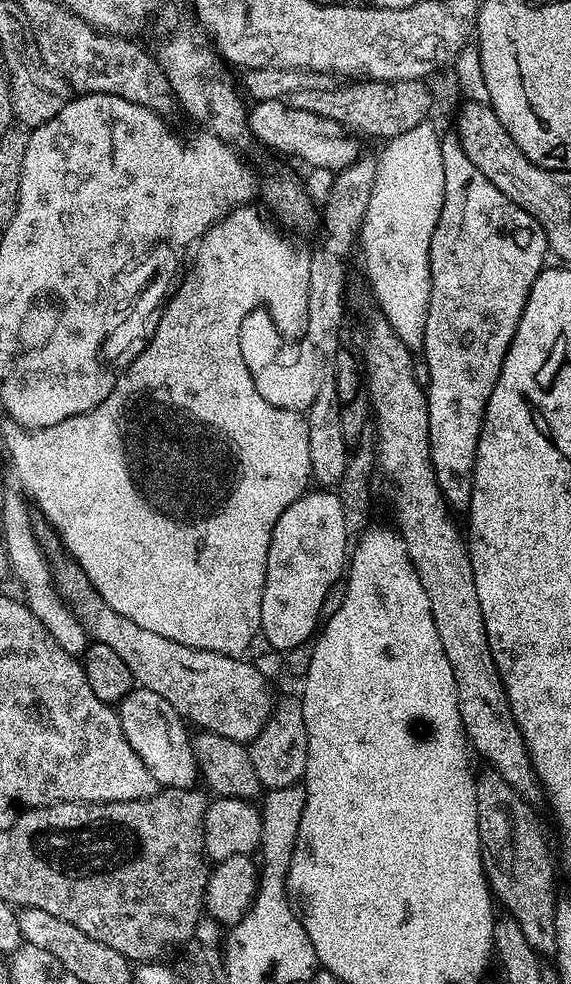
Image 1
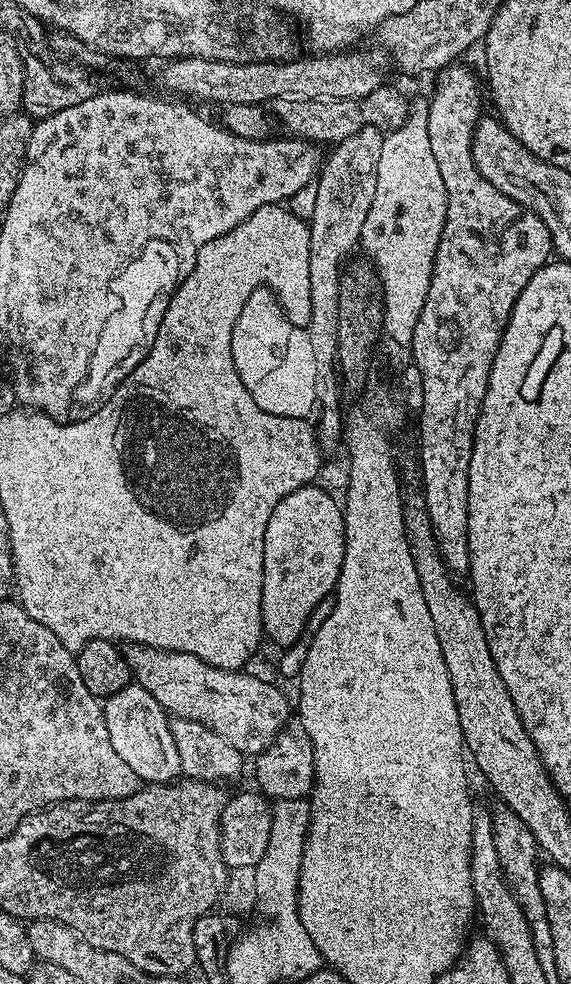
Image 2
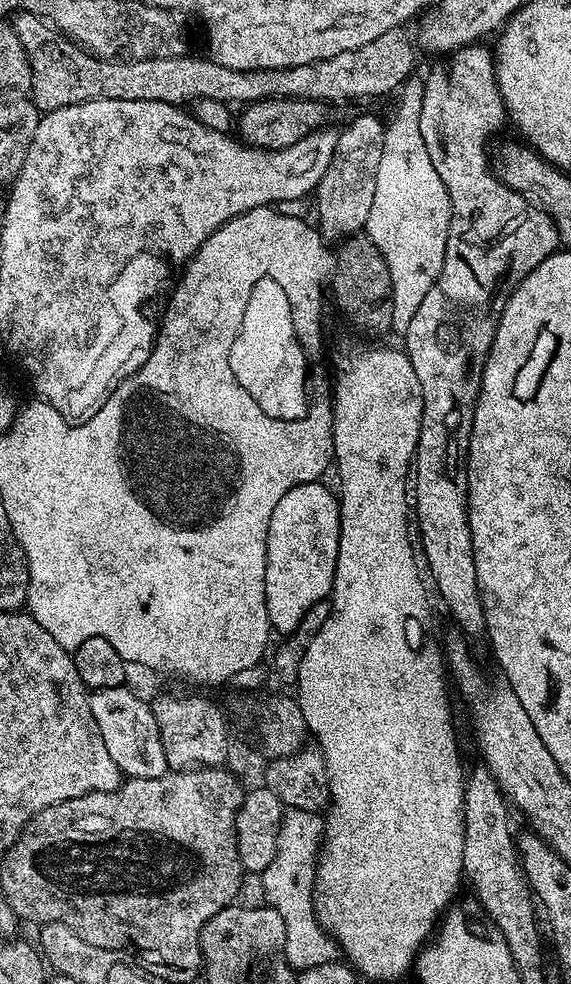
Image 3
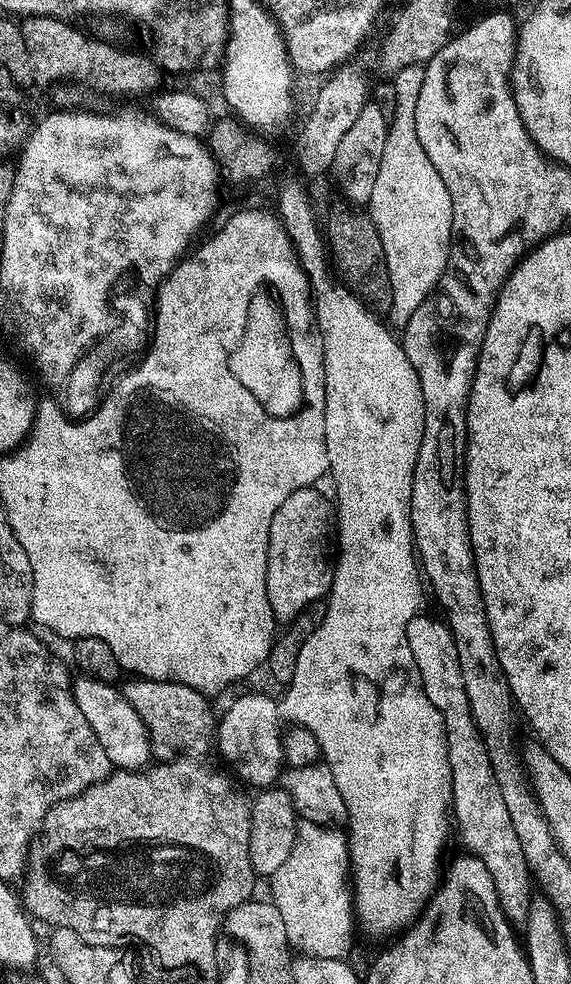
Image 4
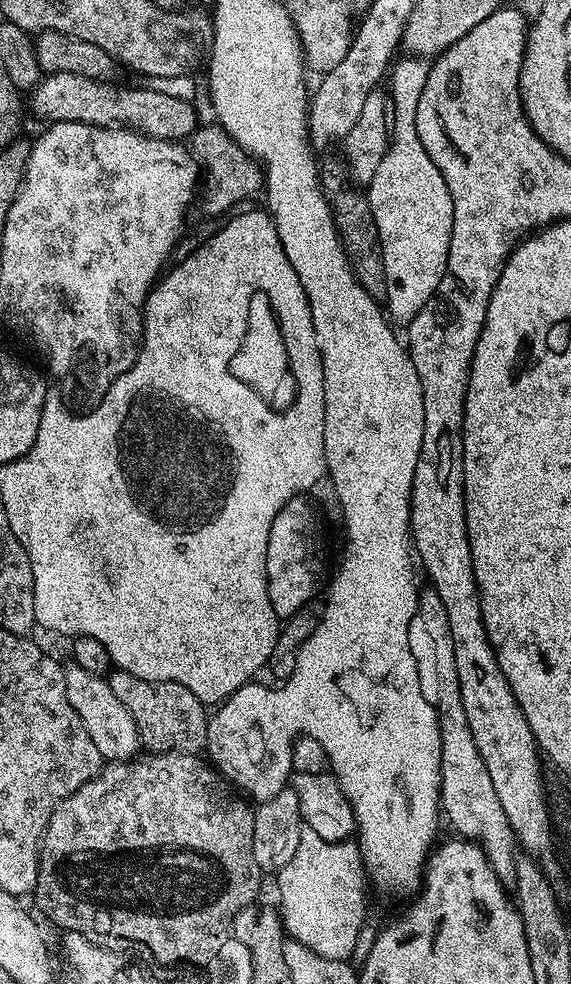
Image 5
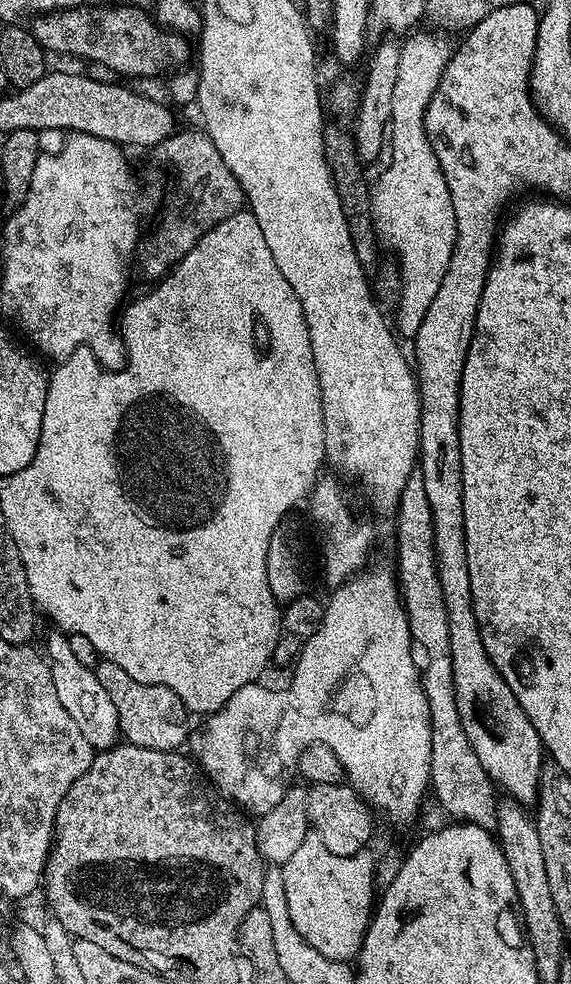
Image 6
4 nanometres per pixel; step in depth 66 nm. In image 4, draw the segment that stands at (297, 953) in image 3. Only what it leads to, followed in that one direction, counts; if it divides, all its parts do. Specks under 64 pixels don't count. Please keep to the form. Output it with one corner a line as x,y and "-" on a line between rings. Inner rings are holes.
300,820
290,858
270,878
270,899
286,922
288,946
300,956
345,959
352,948
354,901
346,836
339,827

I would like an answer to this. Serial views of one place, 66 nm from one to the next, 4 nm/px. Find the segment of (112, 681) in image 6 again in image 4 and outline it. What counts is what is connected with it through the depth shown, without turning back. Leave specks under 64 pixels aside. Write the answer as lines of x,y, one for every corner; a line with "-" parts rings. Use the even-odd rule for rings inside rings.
136,678
133,684
123,685
125,698
138,710
142,722
148,730
152,743
152,754
157,761
167,762
177,759
181,754
200,754
213,743
217,713
212,713
208,705
209,697
185,684
175,684
169,680
146,680

